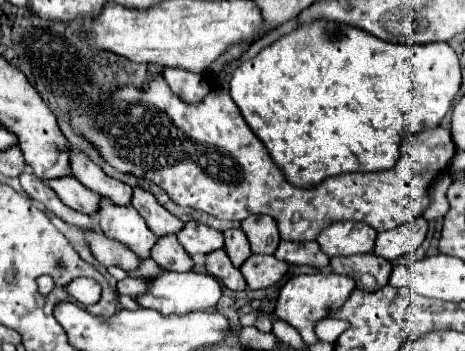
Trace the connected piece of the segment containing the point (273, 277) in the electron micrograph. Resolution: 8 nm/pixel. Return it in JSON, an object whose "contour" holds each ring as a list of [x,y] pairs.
{"contour":[[[253,254],[249,256],[249,260],[245,260],[245,264],[241,266],[241,272],[247,280],[247,286],[251,290],[259,290],[259,288],[271,288],[273,284],[277,284],[287,274],[287,268],[289,264],[277,260],[275,256]]]}

